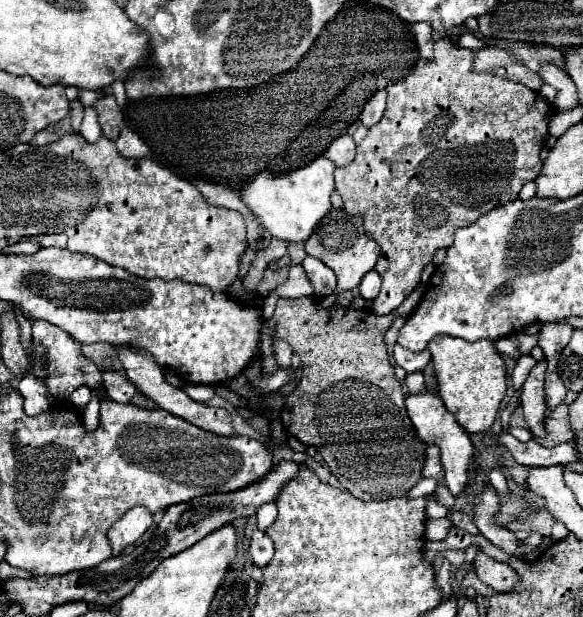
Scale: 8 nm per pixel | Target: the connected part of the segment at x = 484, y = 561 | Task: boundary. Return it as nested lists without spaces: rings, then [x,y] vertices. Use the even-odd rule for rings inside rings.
[[[485,553],[475,555],[475,571],[477,577],[495,591],[511,591],[511,587],[517,583],[517,573],[507,563],[495,561]]]

